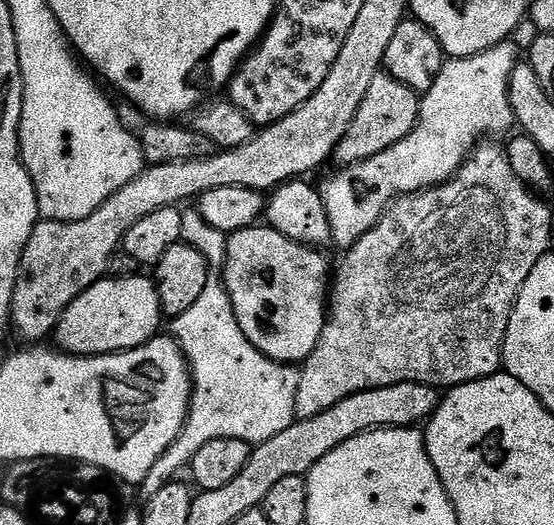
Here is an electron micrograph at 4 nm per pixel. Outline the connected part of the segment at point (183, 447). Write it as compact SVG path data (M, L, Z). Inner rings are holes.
M190 207L182 215L182 241L196 247L208 259L208 283L200 299L184 315L173 318L172 336L182 348L190 364L190 414L172 447L166 449L156 467L148 471L148 479L140 486L143 498L156 495L171 484L178 472L185 470L191 459L212 439L244 439L251 447L262 445L272 435L280 435L296 419L296 387L299 370L293 364L266 357L240 331L232 299L226 290L226 246L224 235L199 218L197 208Z

